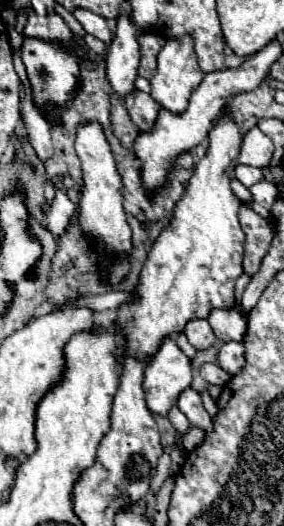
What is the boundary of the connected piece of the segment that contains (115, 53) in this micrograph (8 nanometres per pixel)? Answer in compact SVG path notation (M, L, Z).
M119 17L115 37L107 51L107 81L113 91L125 101L135 91L137 67L139 67L139 29L135 29L131 17Z

